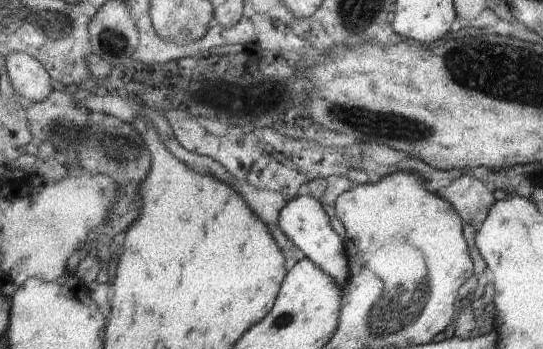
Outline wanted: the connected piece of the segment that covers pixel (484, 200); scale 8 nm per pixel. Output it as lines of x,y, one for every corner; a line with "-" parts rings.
460,176
435,193
452,206
463,224
471,225
477,231
496,203
493,192
491,185
468,176

